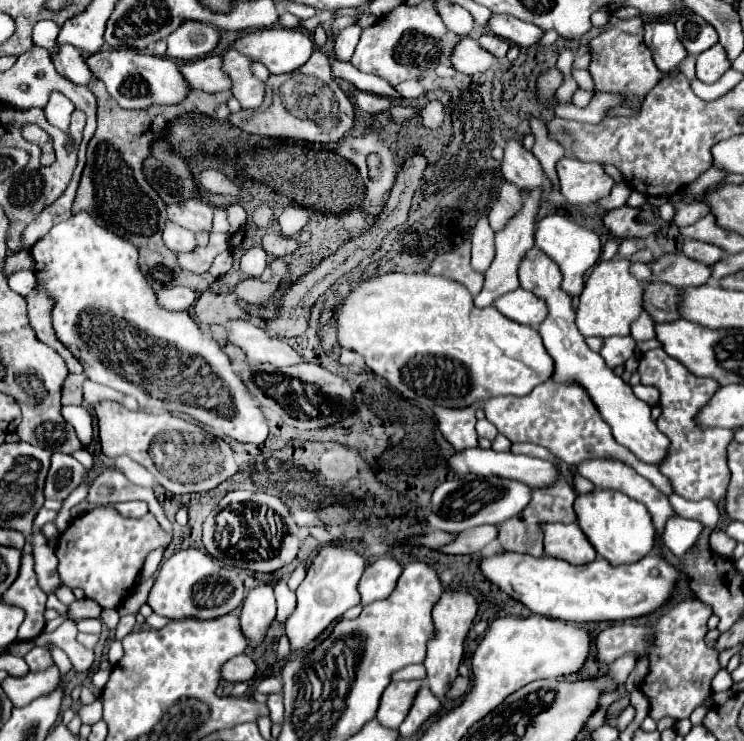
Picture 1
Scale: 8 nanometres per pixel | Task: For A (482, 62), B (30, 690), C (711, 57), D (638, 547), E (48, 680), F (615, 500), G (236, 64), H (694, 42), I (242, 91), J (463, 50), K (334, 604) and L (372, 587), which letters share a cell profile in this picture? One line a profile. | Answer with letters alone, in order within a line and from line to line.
A J
B E
C
D F
G I
H
K
L

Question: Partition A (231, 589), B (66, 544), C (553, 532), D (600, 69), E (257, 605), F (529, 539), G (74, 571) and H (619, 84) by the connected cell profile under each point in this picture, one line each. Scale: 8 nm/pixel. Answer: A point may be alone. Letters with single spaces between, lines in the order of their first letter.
A
B G
C
D H
E
F

